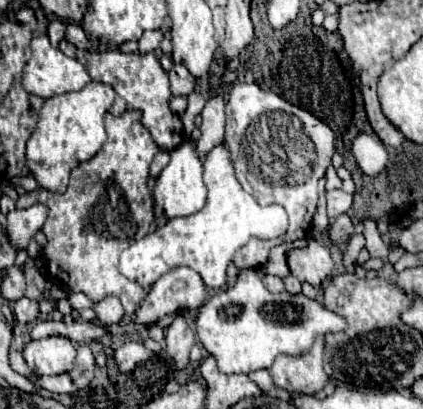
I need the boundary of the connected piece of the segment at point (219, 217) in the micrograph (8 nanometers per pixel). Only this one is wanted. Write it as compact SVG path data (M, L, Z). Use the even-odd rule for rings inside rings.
M224 145L214 147L204 161L204 183L208 187L206 205L188 217L170 219L164 227L132 243L120 255L120 271L130 281L136 281L144 289L154 285L160 275L168 273L172 267L188 265L202 279L208 289L222 289L228 281L228 265L232 263L234 253L248 243L250 237L274 239L286 233L288 215L282 205L262 207L252 195L248 195L238 179L234 177L234 167L230 163L230 153Z

